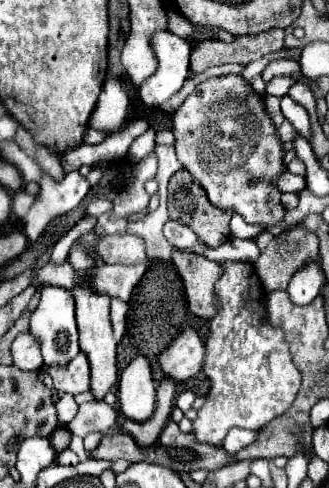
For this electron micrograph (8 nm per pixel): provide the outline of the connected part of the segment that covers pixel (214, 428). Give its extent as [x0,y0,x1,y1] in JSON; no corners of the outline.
[193,262,301,444]

